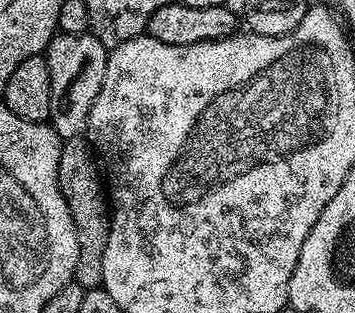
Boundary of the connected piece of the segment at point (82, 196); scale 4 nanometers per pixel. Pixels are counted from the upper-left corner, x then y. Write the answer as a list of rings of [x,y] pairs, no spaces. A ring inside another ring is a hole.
[[[86,137],[69,138],[63,142],[57,164],[57,176],[59,190],[63,193],[63,199],[69,208],[69,216],[73,216],[73,224],[77,232],[79,255],[74,281],[84,288],[102,287],[105,244],[109,240],[111,231],[109,194],[101,177],[101,166],[97,161],[97,155]]]

